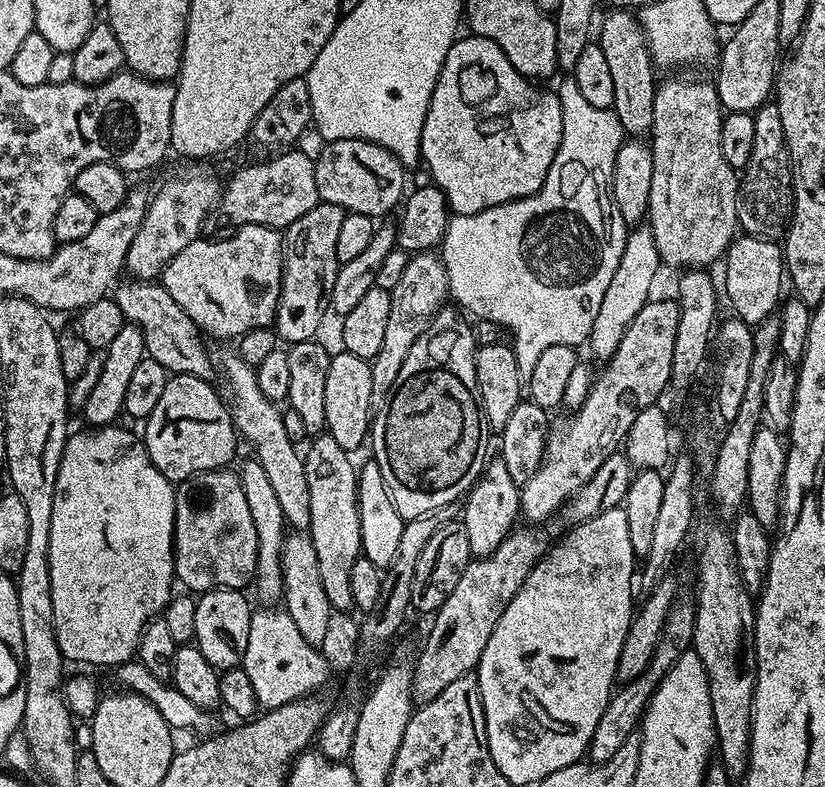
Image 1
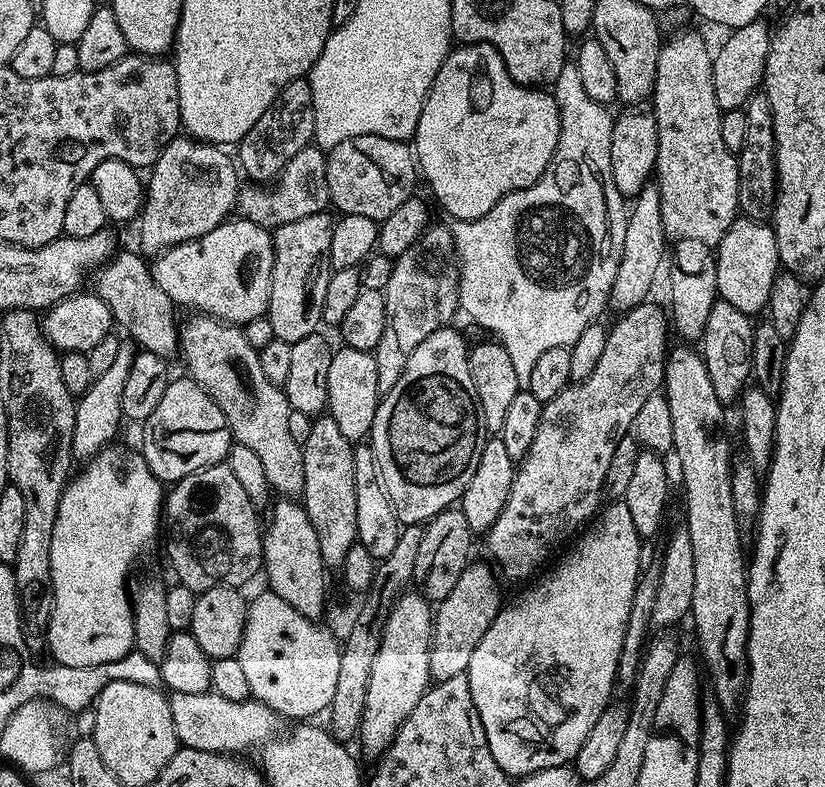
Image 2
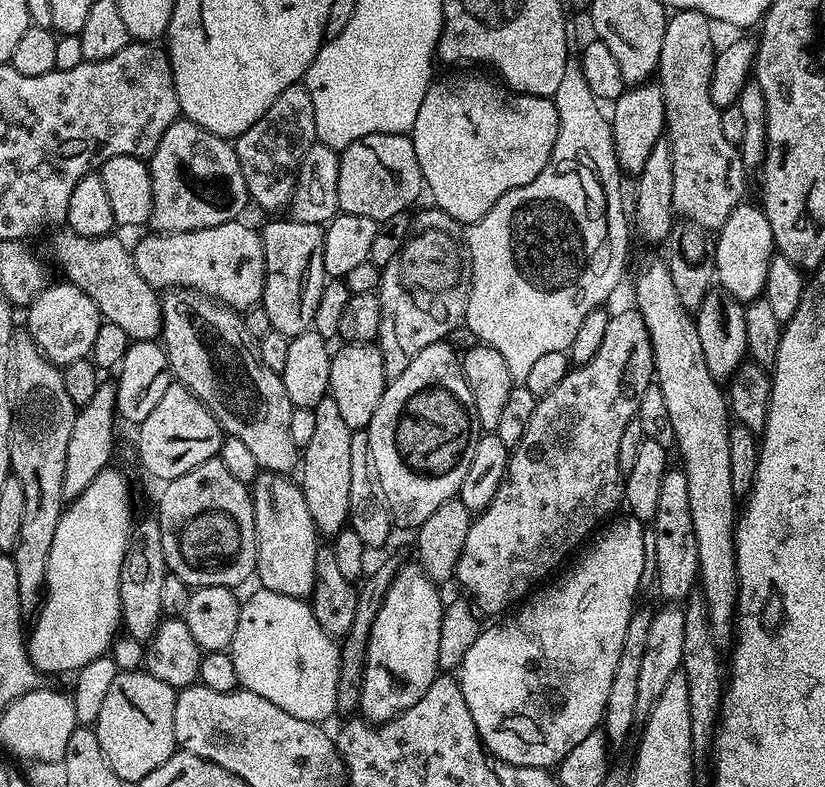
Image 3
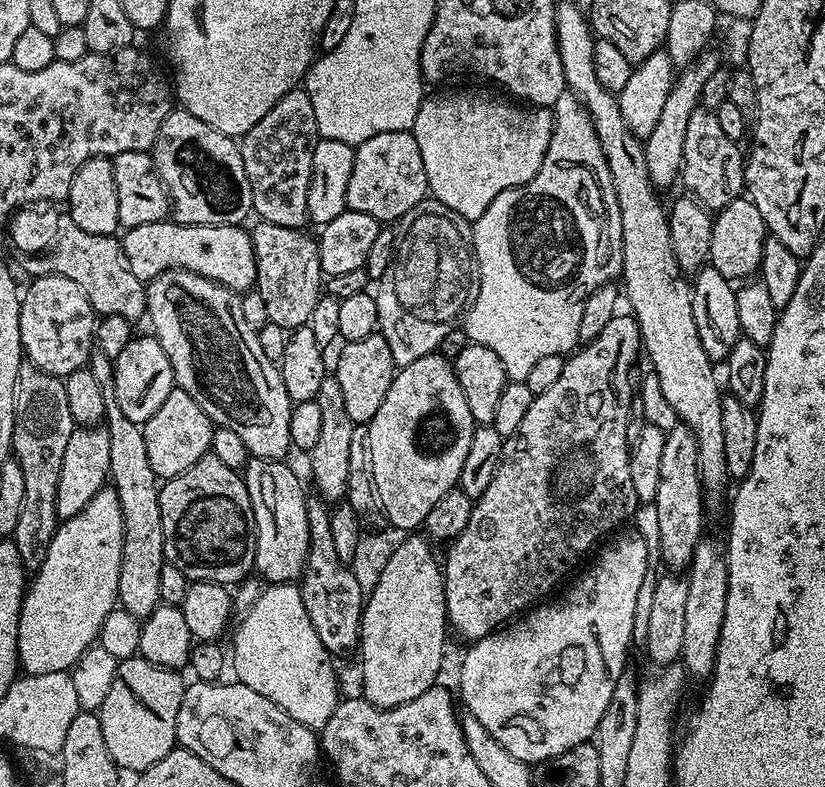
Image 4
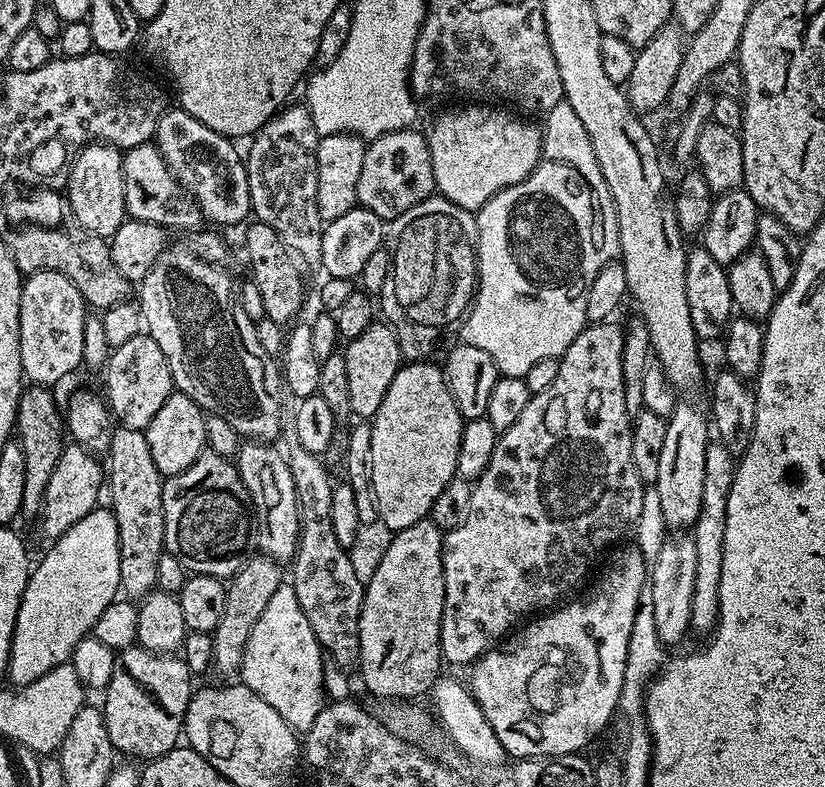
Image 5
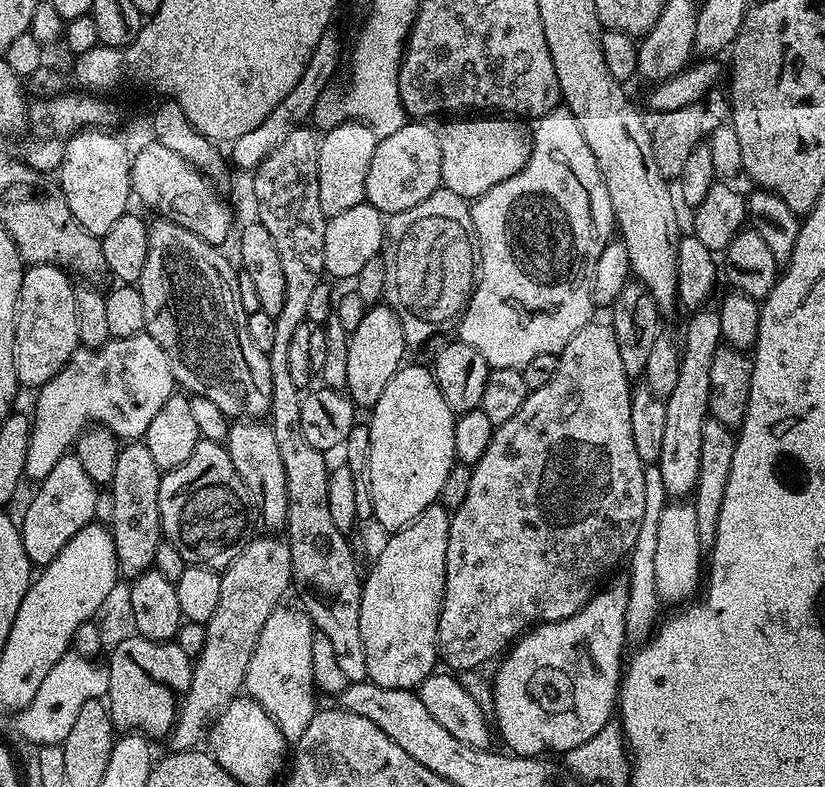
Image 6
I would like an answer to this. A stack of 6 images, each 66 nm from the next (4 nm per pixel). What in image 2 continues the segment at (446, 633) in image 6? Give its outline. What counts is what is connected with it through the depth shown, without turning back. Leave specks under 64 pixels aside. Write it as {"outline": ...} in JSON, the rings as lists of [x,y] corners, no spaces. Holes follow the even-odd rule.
{"outline":[[[650,303],[634,305],[620,316],[622,318],[616,325],[608,328],[606,350],[602,350],[602,358],[598,358],[598,366],[594,366],[590,378],[580,384],[569,383],[562,394],[544,404],[534,442],[530,442],[530,450],[519,461],[506,506],[502,506],[502,514],[498,514],[494,526],[482,536],[484,552],[489,556],[487,559],[504,571],[506,579],[535,577],[541,571],[539,568],[544,559],[559,544],[567,545],[597,515],[615,447],[623,436],[629,435],[634,418],[638,418],[638,410],[642,410],[642,402],[657,395],[664,383],[664,366],[668,363],[670,351],[670,320],[665,309],[663,312],[658,305]]]}

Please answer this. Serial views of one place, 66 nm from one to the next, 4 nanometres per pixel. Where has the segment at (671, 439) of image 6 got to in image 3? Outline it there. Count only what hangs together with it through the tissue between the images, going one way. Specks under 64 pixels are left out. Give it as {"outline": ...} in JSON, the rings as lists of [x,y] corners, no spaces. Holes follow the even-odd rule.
{"outline":[[[669,467],[662,478],[658,510],[650,521],[650,534],[654,538],[657,563],[654,584],[656,588],[660,587],[661,598],[664,602],[687,601],[700,579],[700,563],[698,538],[694,536],[694,517],[690,514],[690,489],[686,486],[686,474],[679,467]]]}

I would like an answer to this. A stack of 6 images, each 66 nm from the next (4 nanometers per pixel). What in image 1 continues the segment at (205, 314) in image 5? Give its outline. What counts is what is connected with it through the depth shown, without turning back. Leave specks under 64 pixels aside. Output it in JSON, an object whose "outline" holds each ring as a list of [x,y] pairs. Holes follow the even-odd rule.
{"outline":[[[232,350],[218,360],[218,372],[228,379],[227,399],[230,401],[232,423],[241,437],[252,443],[254,458],[266,470],[278,502],[282,505],[287,527],[292,530],[307,529],[310,522],[310,485],[306,483],[306,470],[301,449],[292,443],[283,425],[284,413],[277,401],[266,398],[258,386],[258,378],[253,365],[247,364],[239,351]]]}

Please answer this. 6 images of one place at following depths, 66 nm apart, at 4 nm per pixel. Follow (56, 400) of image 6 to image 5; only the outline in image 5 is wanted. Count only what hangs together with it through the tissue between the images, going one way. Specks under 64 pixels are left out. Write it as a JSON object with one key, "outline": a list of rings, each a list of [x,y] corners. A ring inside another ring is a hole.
{"outline":[[[146,334],[130,338],[130,342],[122,342],[122,346],[111,349],[103,376],[104,388],[108,391],[106,403],[113,417],[126,428],[147,428],[150,418],[158,414],[158,406],[162,406],[174,390],[170,366],[162,350],[158,350],[158,342]]]}

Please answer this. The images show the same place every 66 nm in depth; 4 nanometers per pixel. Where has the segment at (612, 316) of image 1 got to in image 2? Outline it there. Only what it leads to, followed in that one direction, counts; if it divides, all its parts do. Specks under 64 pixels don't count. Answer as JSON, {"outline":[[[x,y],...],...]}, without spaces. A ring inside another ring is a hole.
{"outline":[[[649,184],[633,199],[632,204],[634,204],[634,206],[632,208],[631,205],[629,211],[625,241],[623,242],[622,254],[619,258],[618,270],[615,272],[614,282],[611,284],[611,298],[609,300],[609,303],[614,308],[616,306],[620,308],[619,311],[622,312],[628,311],[633,308],[634,305],[643,303],[649,297],[647,294],[656,280],[663,258],[665,261],[667,249],[665,244],[667,243],[667,236],[662,226],[661,196],[659,188],[654,184]]]}

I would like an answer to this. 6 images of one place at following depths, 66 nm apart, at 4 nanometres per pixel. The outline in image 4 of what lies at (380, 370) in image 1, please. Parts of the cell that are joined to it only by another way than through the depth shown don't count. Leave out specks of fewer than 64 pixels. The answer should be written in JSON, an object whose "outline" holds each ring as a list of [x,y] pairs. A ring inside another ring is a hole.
{"outline":[[[425,198],[398,221],[398,239],[392,261],[374,288],[378,306],[378,332],[386,338],[386,346],[390,346],[390,358],[394,358],[397,369],[410,366],[410,362],[418,362],[418,358],[433,355],[443,345],[446,334],[450,334],[450,330],[457,327],[458,321],[465,315],[473,288],[472,224],[462,218],[462,214],[450,210],[450,206],[442,206],[442,202]]]}

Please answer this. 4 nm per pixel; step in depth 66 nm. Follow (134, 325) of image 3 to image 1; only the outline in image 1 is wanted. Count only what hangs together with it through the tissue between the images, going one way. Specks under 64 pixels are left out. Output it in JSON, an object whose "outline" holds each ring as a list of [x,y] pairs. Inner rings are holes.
{"outline":[[[124,278],[114,289],[114,299],[125,321],[136,324],[142,330],[147,359],[158,362],[158,366],[162,366],[170,374],[211,377],[214,360],[208,357],[205,337],[190,314],[186,314],[186,310],[182,310],[182,306],[178,306],[174,298],[170,298],[163,283]]]}

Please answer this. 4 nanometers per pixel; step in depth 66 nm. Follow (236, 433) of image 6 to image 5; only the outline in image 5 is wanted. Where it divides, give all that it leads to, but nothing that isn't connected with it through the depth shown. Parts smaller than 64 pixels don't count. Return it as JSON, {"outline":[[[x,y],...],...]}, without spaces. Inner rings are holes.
{"outline":[[[248,440],[241,443],[234,463],[252,500],[254,513],[254,540],[260,543],[259,551],[277,562],[291,561],[298,546],[298,494],[294,494],[294,478],[290,474],[285,453],[272,448],[271,443]]]}

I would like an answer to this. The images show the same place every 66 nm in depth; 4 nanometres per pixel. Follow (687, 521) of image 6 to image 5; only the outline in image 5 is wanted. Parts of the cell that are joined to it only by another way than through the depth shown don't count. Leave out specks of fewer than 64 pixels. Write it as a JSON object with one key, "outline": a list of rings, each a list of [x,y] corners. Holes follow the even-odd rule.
{"outline":[[[672,534],[658,553],[657,561],[650,568],[650,583],[654,602],[654,619],[657,637],[661,645],[676,644],[690,632],[690,606],[694,599],[694,569],[698,563],[698,553],[694,551],[691,535]]]}

